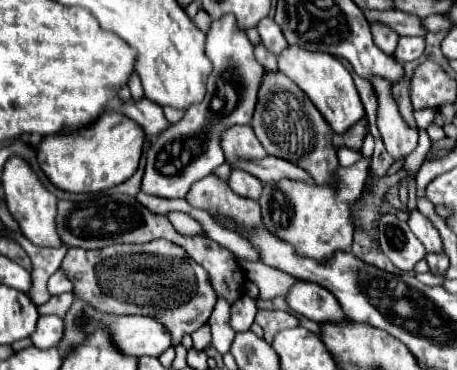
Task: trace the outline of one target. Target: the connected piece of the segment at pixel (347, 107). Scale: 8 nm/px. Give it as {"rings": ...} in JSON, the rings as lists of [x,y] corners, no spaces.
{"rings":[[[291,44],[279,54],[277,64],[279,64],[279,70],[287,74],[311,98],[311,102],[319,108],[319,112],[327,118],[327,122],[335,132],[341,134],[347,128],[351,128],[357,122],[357,118],[363,118],[365,110],[361,104],[361,98],[357,94],[357,88],[353,84],[349,70],[341,64],[339,58],[327,52],[309,52],[297,44]]]}

